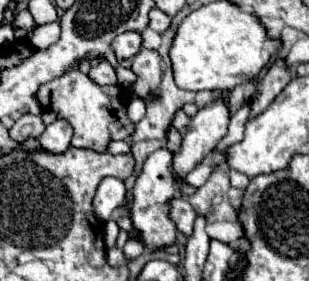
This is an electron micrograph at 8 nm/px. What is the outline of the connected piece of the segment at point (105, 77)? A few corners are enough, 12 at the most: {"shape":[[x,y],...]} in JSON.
{"shape":[[105,59],[91,67],[89,77],[99,85],[115,85],[117,71]]}

